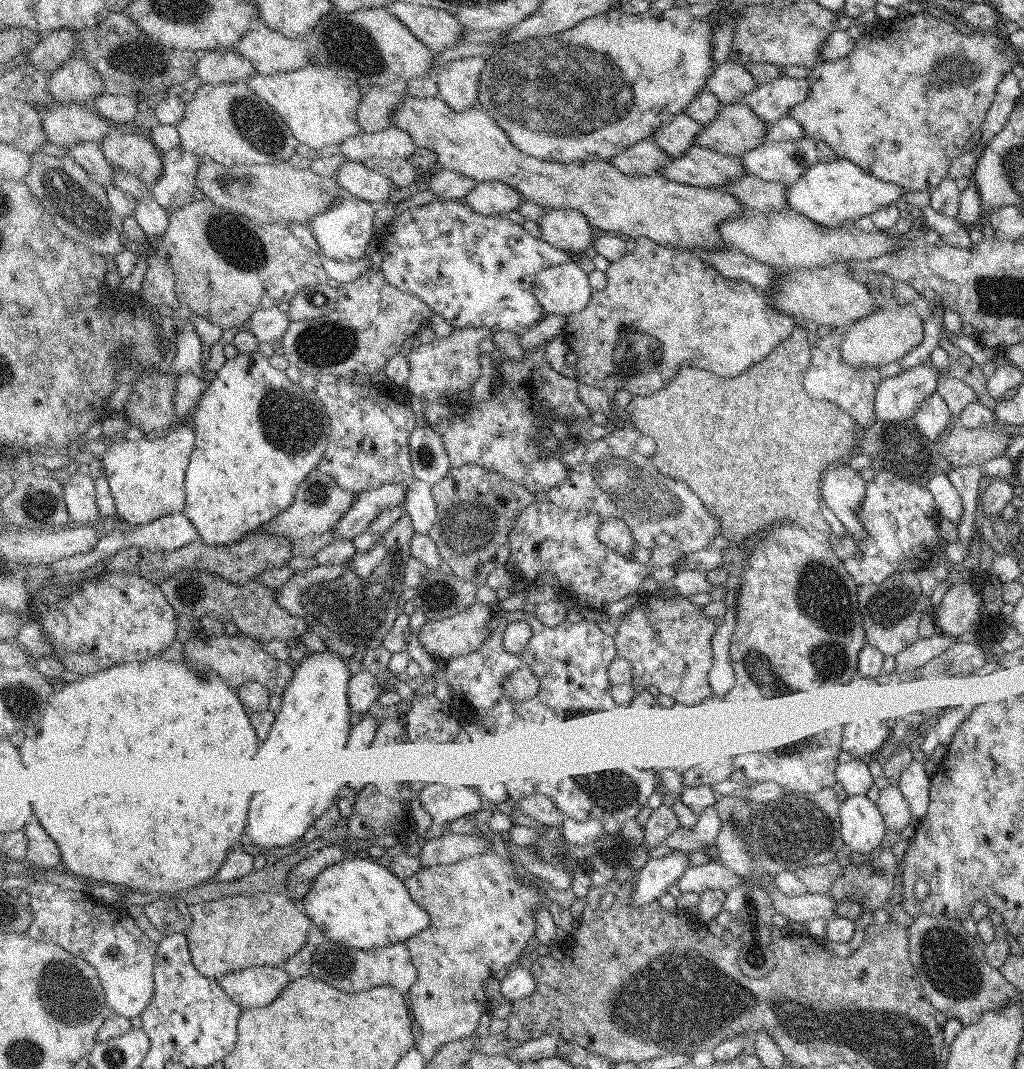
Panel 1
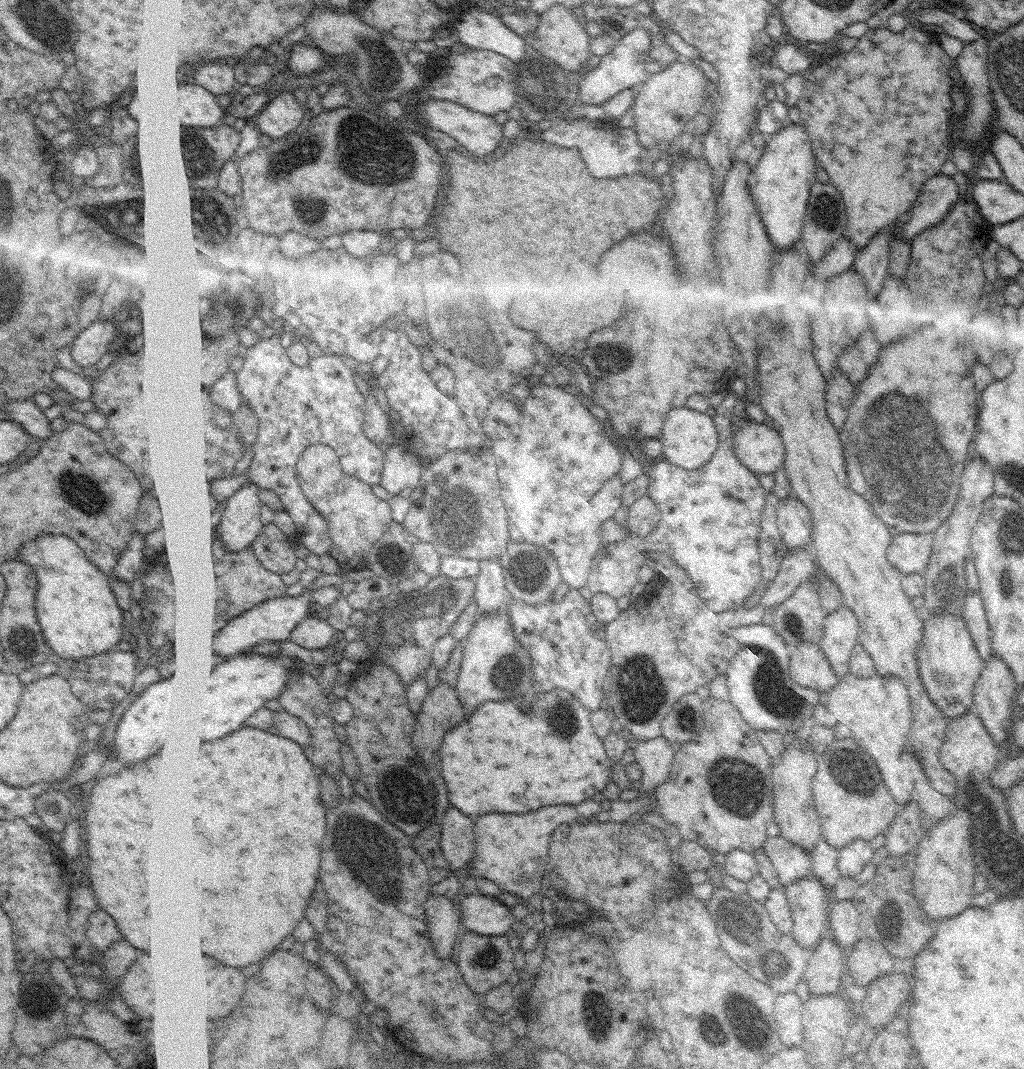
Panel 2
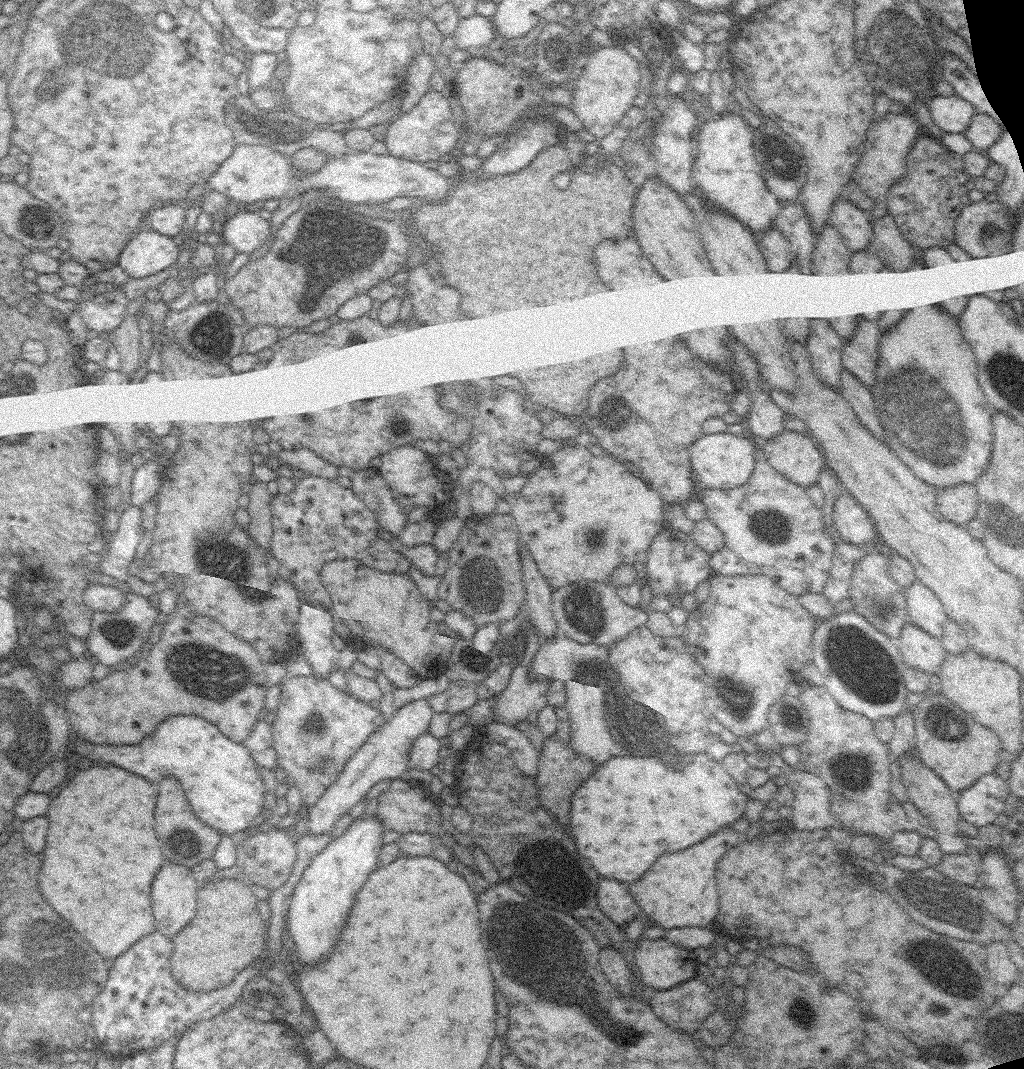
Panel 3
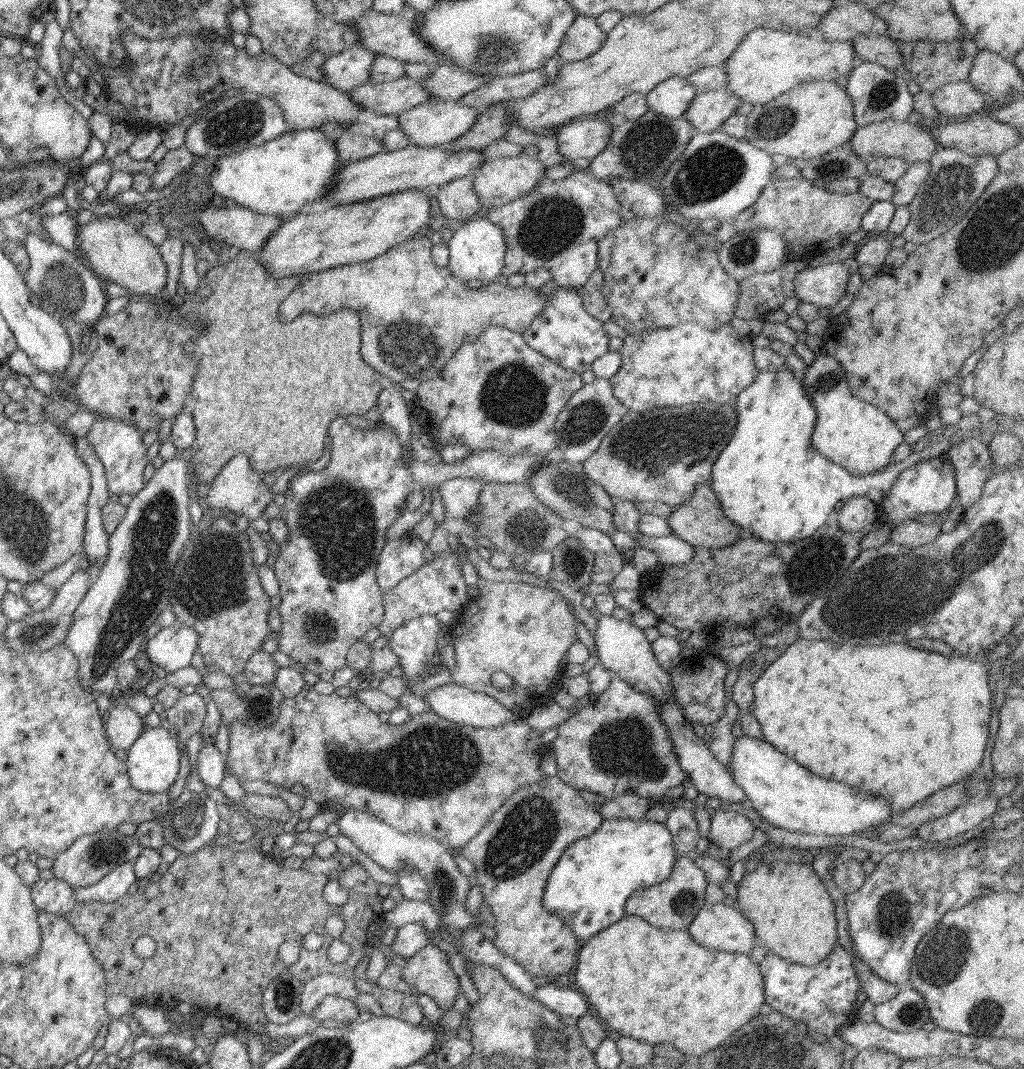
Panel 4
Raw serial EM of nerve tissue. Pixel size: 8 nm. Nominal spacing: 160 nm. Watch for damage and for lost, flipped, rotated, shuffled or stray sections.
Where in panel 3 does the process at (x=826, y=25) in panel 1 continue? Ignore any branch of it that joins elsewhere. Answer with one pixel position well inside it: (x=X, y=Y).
(x=925, y=206)

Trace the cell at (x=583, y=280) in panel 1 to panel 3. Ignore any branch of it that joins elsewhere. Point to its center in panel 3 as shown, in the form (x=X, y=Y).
(x=721, y=462)

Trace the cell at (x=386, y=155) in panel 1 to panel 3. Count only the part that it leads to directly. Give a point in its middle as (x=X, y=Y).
(x=923, y=611)

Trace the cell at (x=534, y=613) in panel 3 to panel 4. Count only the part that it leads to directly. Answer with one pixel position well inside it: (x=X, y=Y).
(x=337, y=519)

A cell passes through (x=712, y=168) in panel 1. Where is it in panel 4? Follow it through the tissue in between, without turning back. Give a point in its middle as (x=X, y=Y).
(x=433, y=124)

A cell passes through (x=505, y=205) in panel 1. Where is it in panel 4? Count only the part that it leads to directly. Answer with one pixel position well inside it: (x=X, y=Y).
(x=587, y=137)

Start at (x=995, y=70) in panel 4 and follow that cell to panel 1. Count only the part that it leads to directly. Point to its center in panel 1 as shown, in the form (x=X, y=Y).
(x=78, y=81)

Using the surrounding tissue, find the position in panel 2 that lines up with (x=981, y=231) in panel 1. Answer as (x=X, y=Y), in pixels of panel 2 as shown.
(x=761, y=17)

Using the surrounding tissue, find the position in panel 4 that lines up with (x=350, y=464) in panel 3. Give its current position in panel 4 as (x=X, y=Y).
(x=372, y=618)

